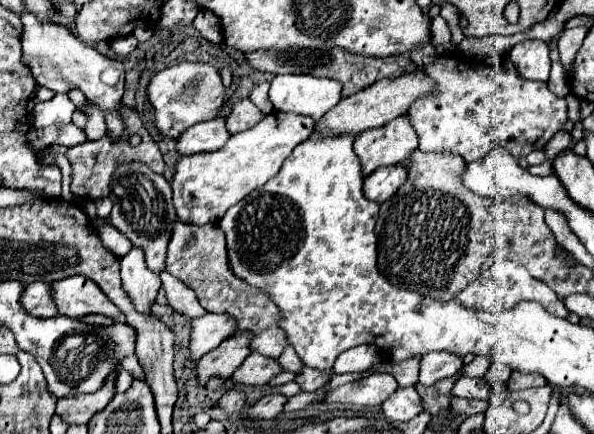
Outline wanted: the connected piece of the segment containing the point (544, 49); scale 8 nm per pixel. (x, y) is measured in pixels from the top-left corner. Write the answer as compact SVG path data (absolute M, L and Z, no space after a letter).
M539 41L517 43L509 51L509 59L515 65L519 77L527 81L547 81L551 71L549 47Z

